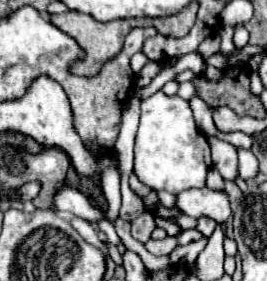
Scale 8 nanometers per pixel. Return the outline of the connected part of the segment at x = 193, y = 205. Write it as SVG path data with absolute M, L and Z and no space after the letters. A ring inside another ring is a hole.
M187 189L177 195L175 207L183 215L189 217L211 217L217 223L225 223L231 215L229 209L229 199L223 191L213 191L213 189Z

